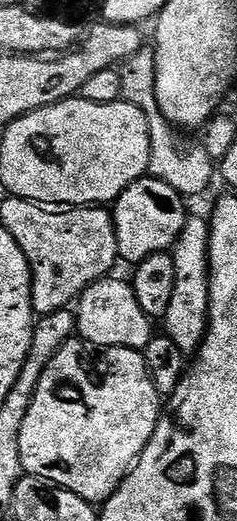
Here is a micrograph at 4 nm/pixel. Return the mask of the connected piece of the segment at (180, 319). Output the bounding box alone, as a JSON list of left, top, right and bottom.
[161,216,211,355]

